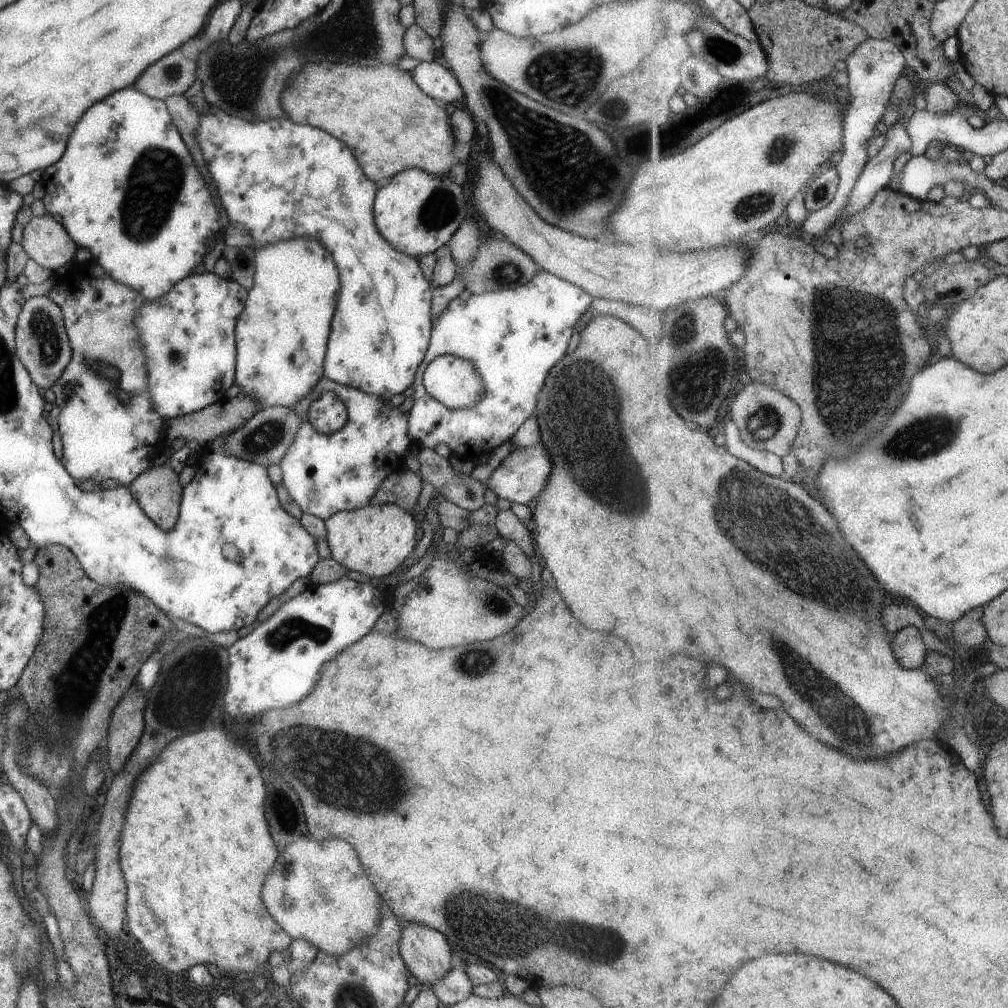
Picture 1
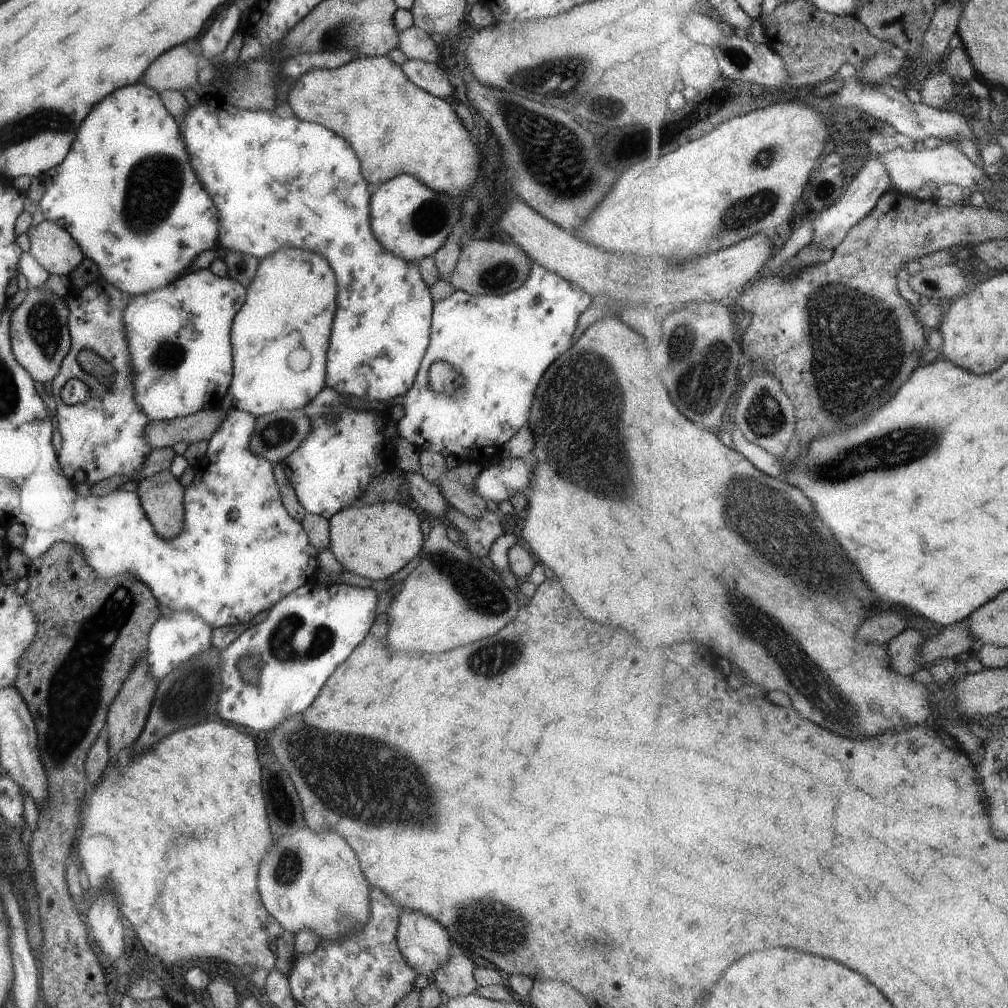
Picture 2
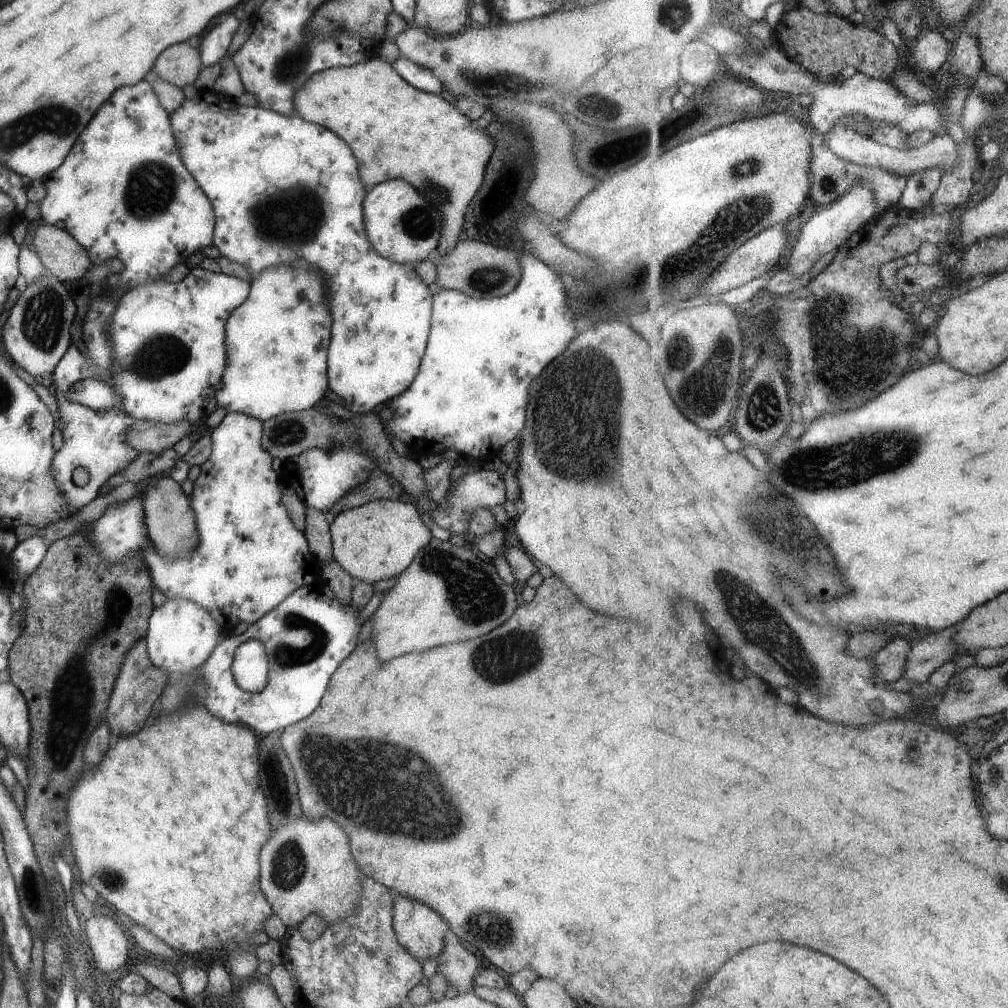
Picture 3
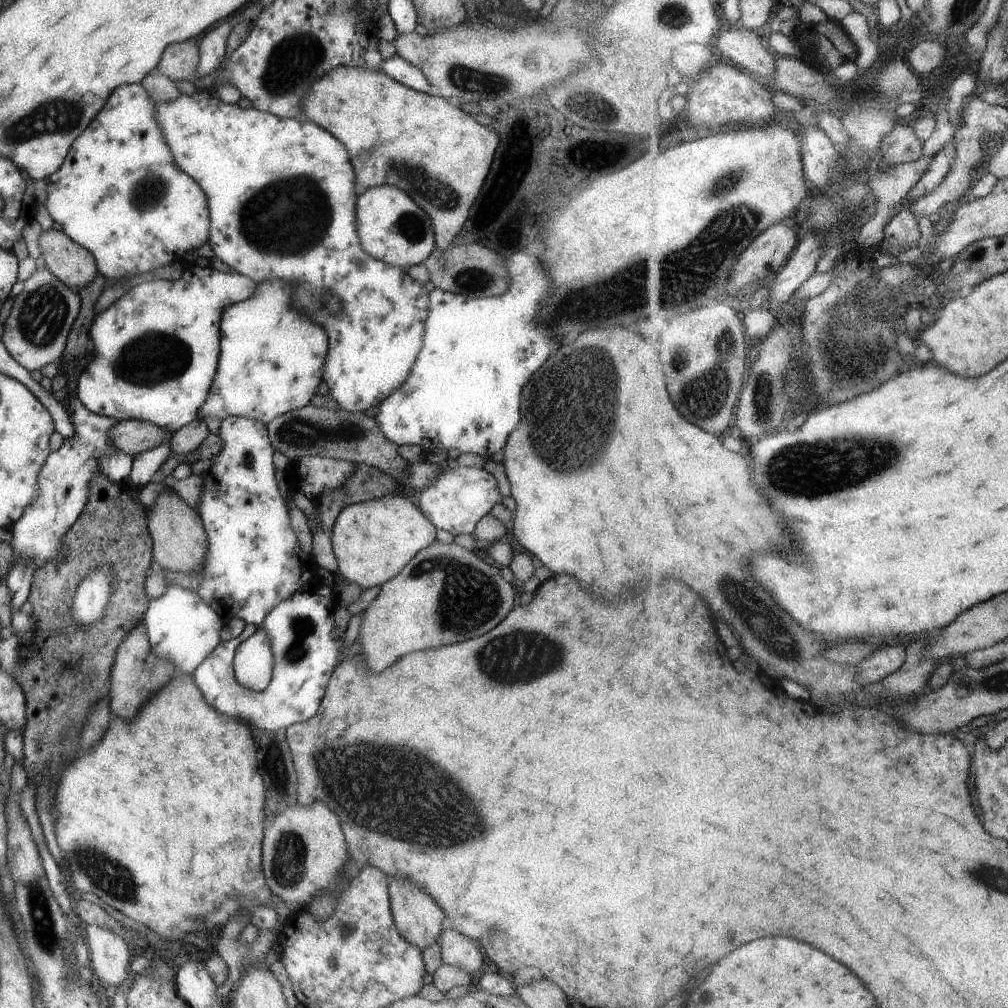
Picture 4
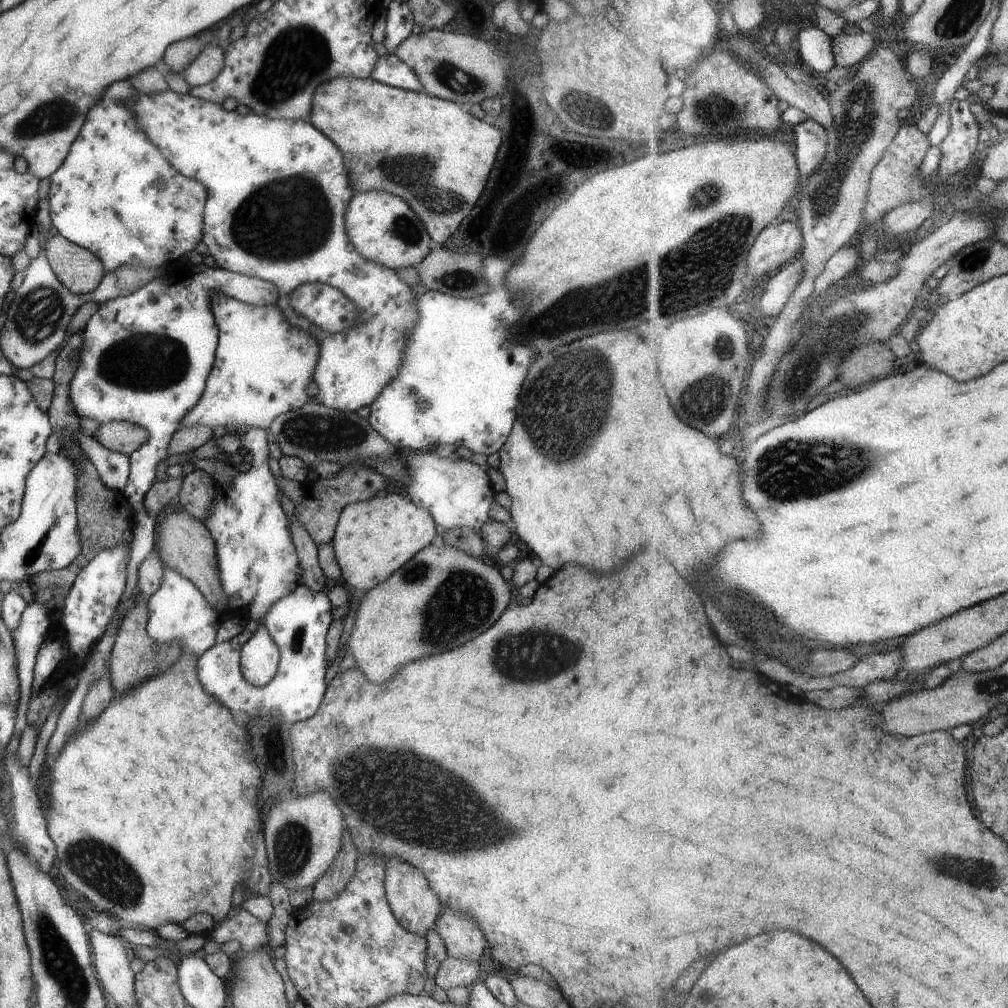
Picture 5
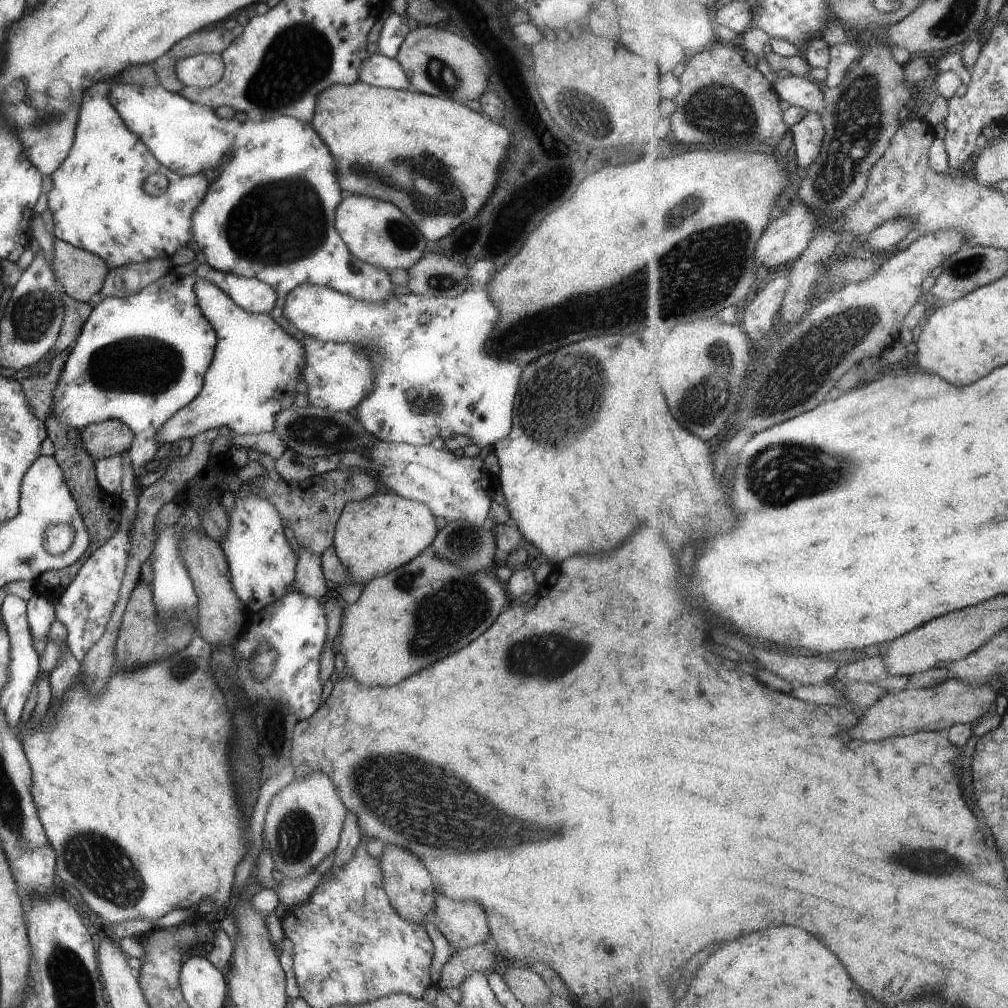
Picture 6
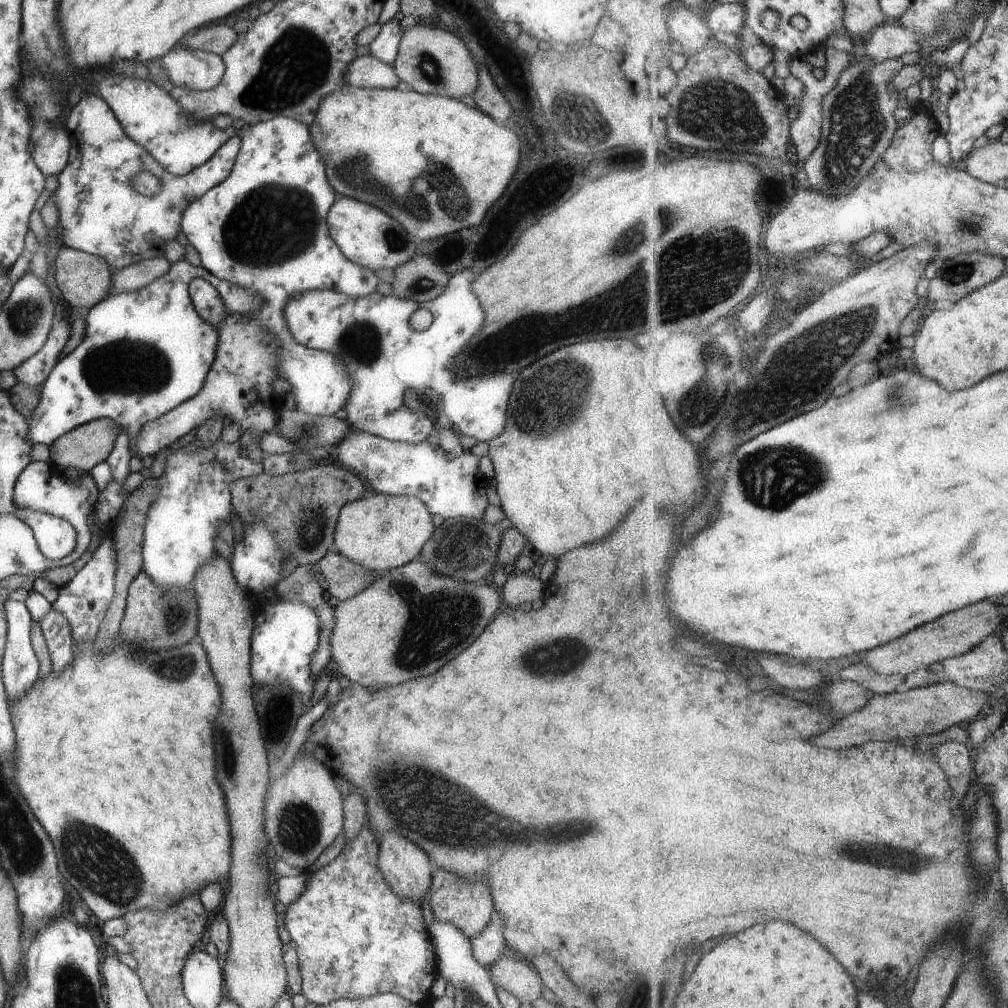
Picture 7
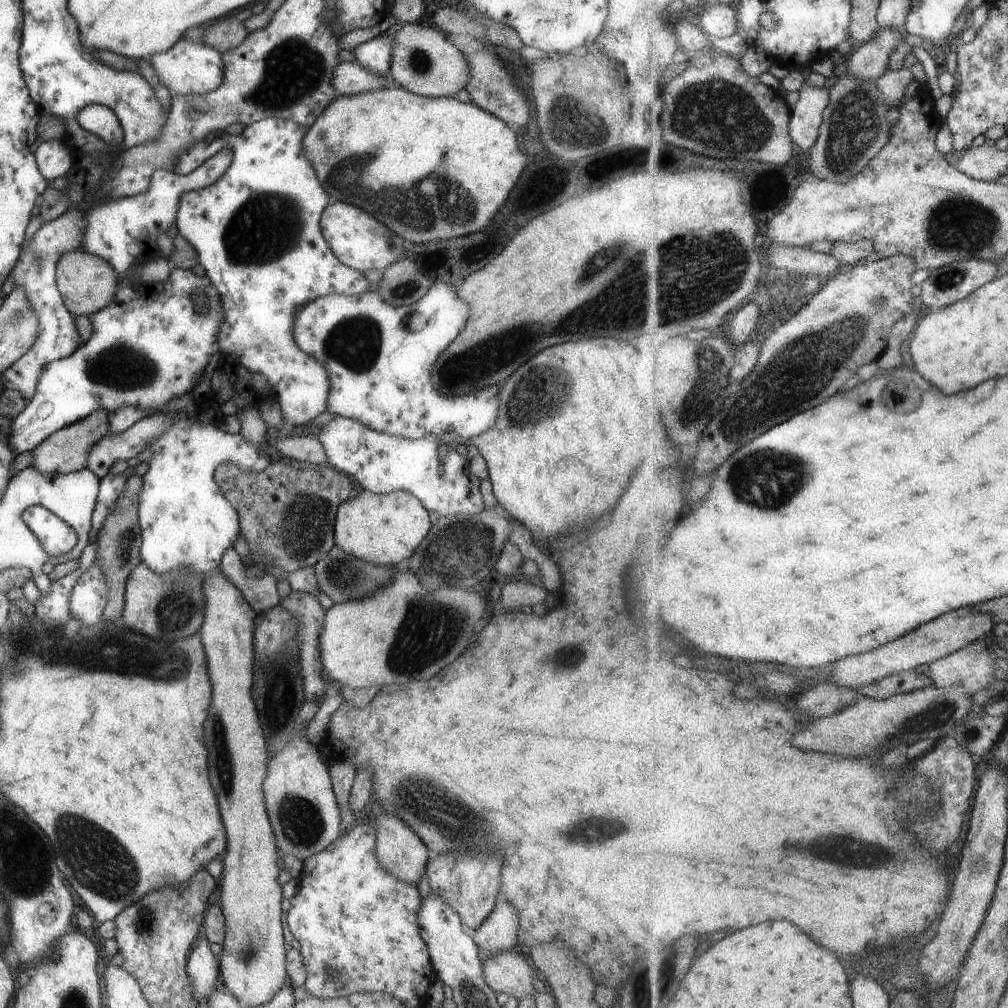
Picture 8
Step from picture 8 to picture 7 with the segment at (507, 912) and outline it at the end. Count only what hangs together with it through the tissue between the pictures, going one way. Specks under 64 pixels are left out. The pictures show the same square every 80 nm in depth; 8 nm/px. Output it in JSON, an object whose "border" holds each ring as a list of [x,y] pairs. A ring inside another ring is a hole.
{"border":[[[492,910],[487,926],[470,940],[473,958],[482,967],[489,968],[500,957],[499,952],[504,947],[502,922],[500,916]]]}

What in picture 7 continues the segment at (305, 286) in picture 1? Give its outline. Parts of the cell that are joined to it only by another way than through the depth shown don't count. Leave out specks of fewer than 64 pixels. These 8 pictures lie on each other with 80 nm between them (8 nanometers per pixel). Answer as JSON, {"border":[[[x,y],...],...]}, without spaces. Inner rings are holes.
{"border":[[[193,277],[188,284],[188,293],[197,314],[217,329],[214,359],[195,396],[163,413],[163,416],[147,421],[140,428],[140,432],[128,440],[130,453],[138,458],[157,453],[191,430],[197,430],[213,416],[222,419],[230,416],[240,435],[249,430],[262,435],[273,428],[280,415],[279,408],[283,404],[284,396],[278,398],[271,389],[271,382],[278,378],[276,340],[271,335],[266,335],[255,319],[244,319],[239,313],[226,313],[222,298],[208,281]]]}

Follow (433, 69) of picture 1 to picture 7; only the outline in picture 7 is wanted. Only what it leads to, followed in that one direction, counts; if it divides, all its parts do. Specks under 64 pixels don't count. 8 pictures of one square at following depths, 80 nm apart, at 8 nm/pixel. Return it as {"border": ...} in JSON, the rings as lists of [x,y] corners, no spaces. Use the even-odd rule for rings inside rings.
{"border":[[[362,55],[347,65],[344,81],[352,87],[395,89],[400,80],[393,64],[384,63],[371,55]]]}

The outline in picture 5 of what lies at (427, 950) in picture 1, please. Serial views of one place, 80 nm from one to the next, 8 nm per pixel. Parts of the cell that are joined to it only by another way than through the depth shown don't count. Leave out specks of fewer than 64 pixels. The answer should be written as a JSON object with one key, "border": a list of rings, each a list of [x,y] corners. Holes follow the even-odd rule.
{"border":[[[397,859],[385,860],[384,895],[395,920],[408,931],[420,937],[434,928],[442,911],[438,896],[429,888],[423,873],[410,864]]]}

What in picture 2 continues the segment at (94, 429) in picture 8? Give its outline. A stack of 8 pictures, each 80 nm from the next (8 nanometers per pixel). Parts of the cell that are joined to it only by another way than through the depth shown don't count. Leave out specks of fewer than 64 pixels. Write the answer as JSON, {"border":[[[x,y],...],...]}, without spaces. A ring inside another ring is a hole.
{"border":[[[219,406],[210,409],[203,409],[194,412],[192,415],[177,417],[174,419],[153,420],[146,424],[144,429],[144,437],[146,443],[151,448],[163,448],[163,446],[173,446],[176,442],[185,441],[188,445],[199,441],[208,441],[211,435],[217,430],[221,421],[228,414]]]}

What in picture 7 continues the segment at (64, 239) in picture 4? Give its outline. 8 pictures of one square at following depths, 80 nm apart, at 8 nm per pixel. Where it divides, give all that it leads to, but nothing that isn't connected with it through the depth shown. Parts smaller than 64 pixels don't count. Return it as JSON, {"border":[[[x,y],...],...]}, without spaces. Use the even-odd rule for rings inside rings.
{"border":[[[59,247],[54,256],[55,280],[61,291],[63,300],[73,310],[87,312],[95,303],[103,297],[110,285],[112,269],[101,257],[78,251],[69,247]]]}

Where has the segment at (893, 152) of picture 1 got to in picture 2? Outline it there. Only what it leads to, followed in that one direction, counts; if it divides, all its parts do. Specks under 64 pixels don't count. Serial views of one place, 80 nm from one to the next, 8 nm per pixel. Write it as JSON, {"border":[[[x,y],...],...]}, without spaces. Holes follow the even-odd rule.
{"border":[[[877,157],[867,159],[849,179],[846,191],[840,196],[837,203],[822,212],[812,213],[815,216],[813,218],[814,237],[811,242],[813,246],[820,249],[836,249],[845,240],[850,228],[861,222],[875,208],[881,195],[891,188],[892,178],[882,162]]]}

